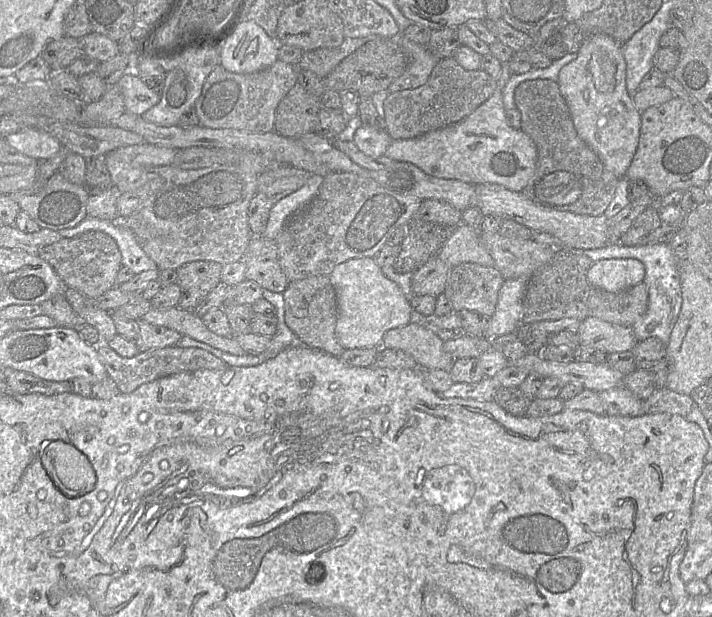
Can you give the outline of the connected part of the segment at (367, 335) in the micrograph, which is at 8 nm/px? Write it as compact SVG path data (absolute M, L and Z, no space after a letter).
M354 258L338 264L329 275L336 291L338 318L335 333L345 350L379 348L388 330L410 323L412 307L400 287L388 279L374 258Z

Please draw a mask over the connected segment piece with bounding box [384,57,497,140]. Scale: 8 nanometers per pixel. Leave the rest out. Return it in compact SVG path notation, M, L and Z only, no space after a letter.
M454 57L440 59L424 85L388 95L384 101L384 129L393 140L398 140L444 128L472 113L494 93L496 87L497 80L486 71L466 70Z

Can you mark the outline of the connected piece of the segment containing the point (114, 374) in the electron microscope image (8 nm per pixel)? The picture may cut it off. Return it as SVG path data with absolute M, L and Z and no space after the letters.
M100 343L96 346L98 358L104 365L108 376L116 383L121 393L128 394L141 385L157 379L183 372L192 372L200 369L222 370L228 367L223 360L215 357L206 350L195 347L170 346L165 348L150 349L139 352L134 357L120 356L108 344Z

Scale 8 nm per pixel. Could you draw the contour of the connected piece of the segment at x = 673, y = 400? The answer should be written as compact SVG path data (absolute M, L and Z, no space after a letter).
M668 388L657 389L649 398L643 400L644 415L668 413L686 417L694 401L688 395L678 394Z

